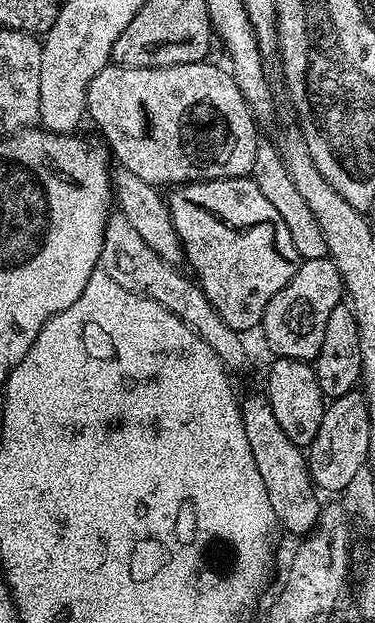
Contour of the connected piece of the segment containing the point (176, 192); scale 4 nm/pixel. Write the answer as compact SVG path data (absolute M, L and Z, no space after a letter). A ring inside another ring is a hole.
M250 176L193 181L189 185L172 188L170 193L166 198L167 209L171 213L179 242L183 245L186 264L195 268L194 276L199 288L230 329L258 330L269 299L273 299L273 295L277 295L277 291L281 291L281 287L293 279L301 264L297 247L293 247L293 238L289 236L289 227L285 227L281 215L277 215L277 207L273 207L273 203L261 195L261 187L257 187Z

